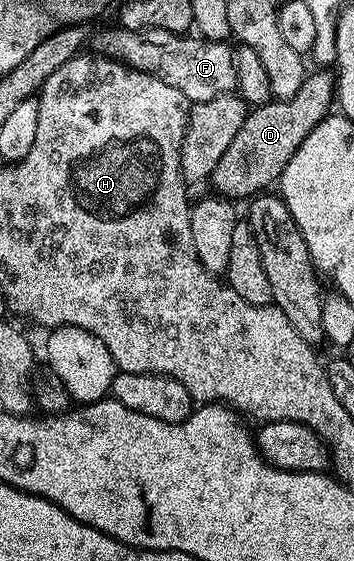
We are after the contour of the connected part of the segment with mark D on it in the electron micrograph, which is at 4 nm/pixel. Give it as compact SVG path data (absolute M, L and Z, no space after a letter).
M327 71L308 72L301 83L301 91L287 101L272 99L265 105L254 106L248 112L241 131L237 131L233 143L229 143L225 155L221 155L217 167L213 167L209 178L216 194L228 199L244 197L250 199L270 190L285 171L289 159L301 147L305 135L317 127L332 112L335 105L335 77Z

